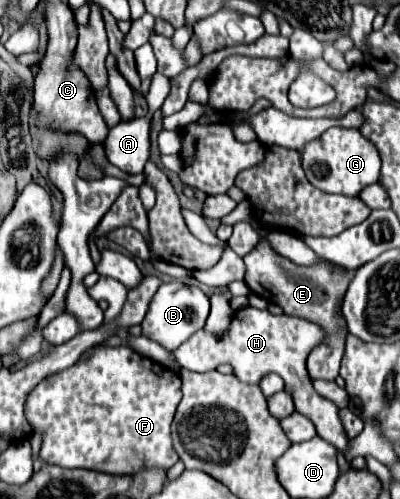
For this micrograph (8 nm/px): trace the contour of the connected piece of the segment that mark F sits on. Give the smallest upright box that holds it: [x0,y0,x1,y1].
[25,346,181,476]

